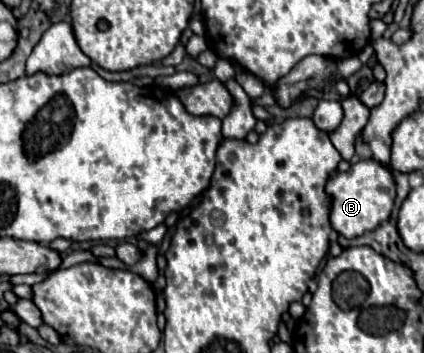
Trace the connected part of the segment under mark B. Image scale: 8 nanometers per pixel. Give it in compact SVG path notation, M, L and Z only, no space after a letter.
M374 159L358 161L350 165L344 173L334 173L326 183L326 195L330 197L330 225L340 235L352 239L364 235L366 231L376 229L390 217L396 185L390 175L390 169Z

